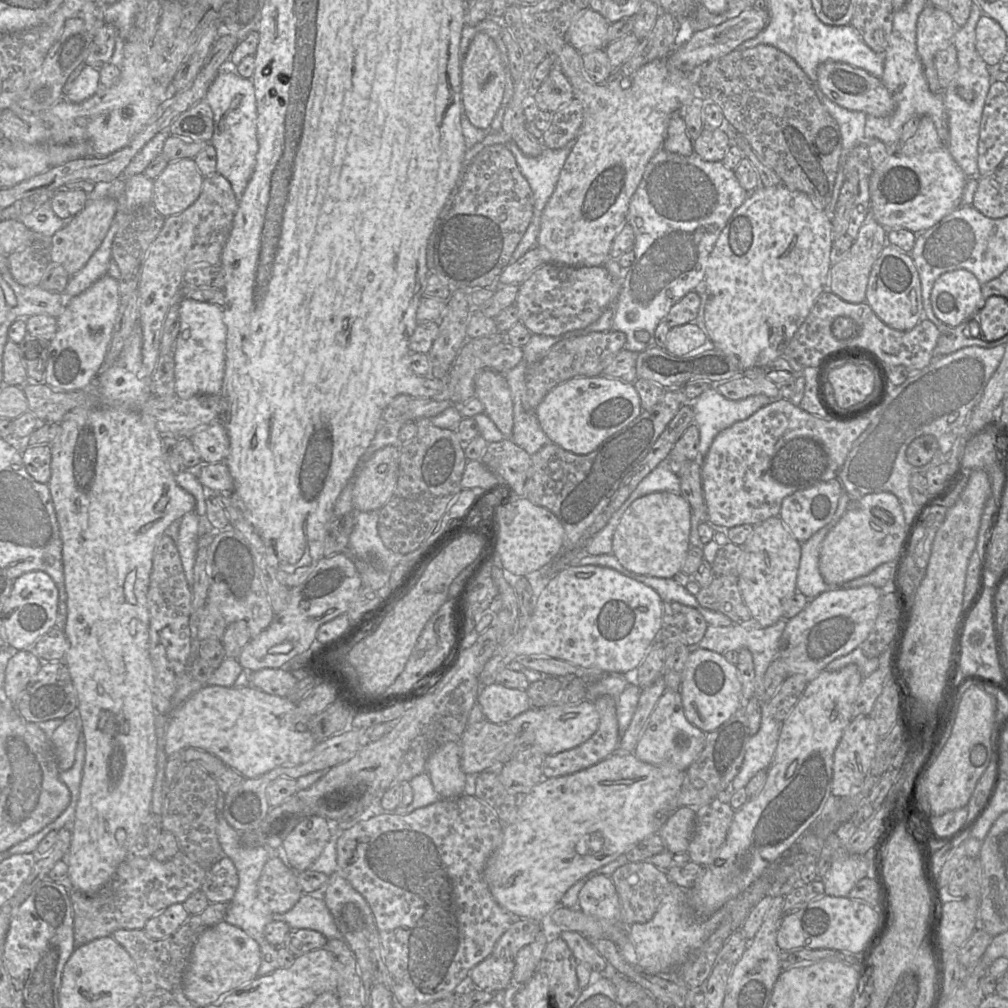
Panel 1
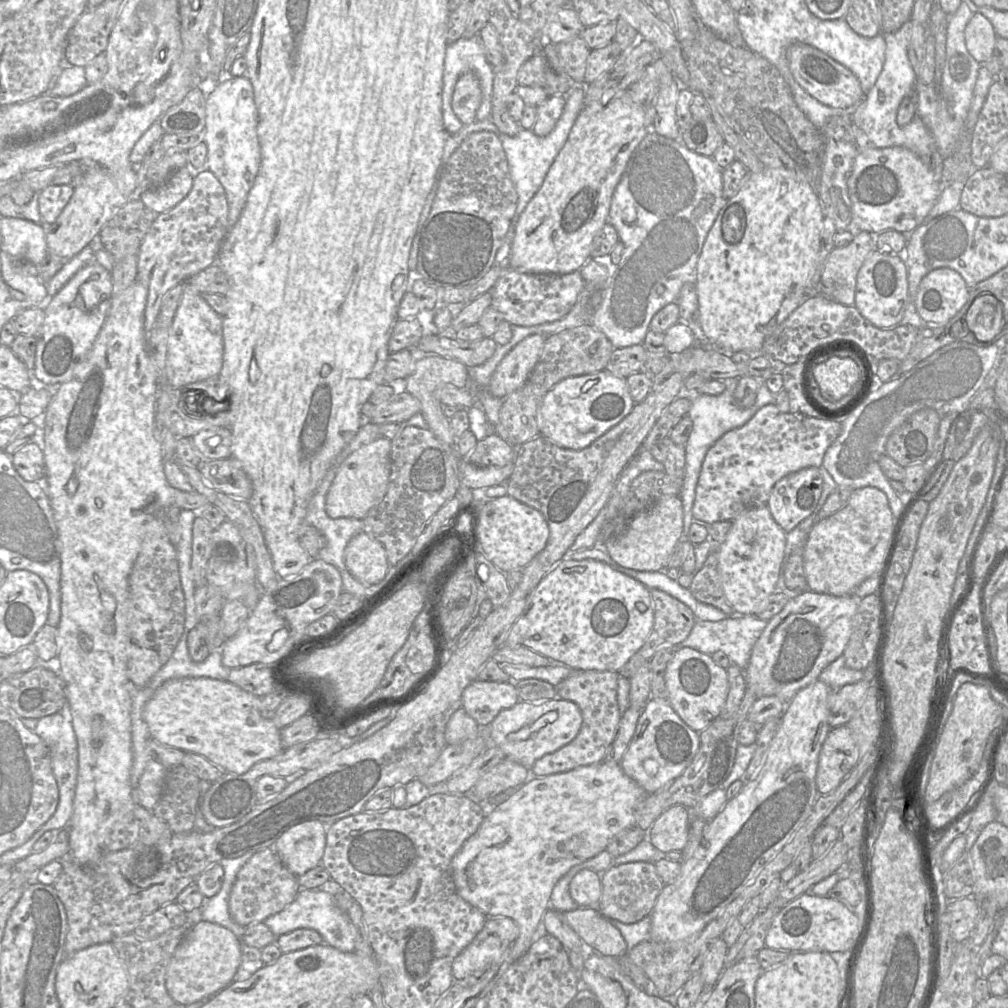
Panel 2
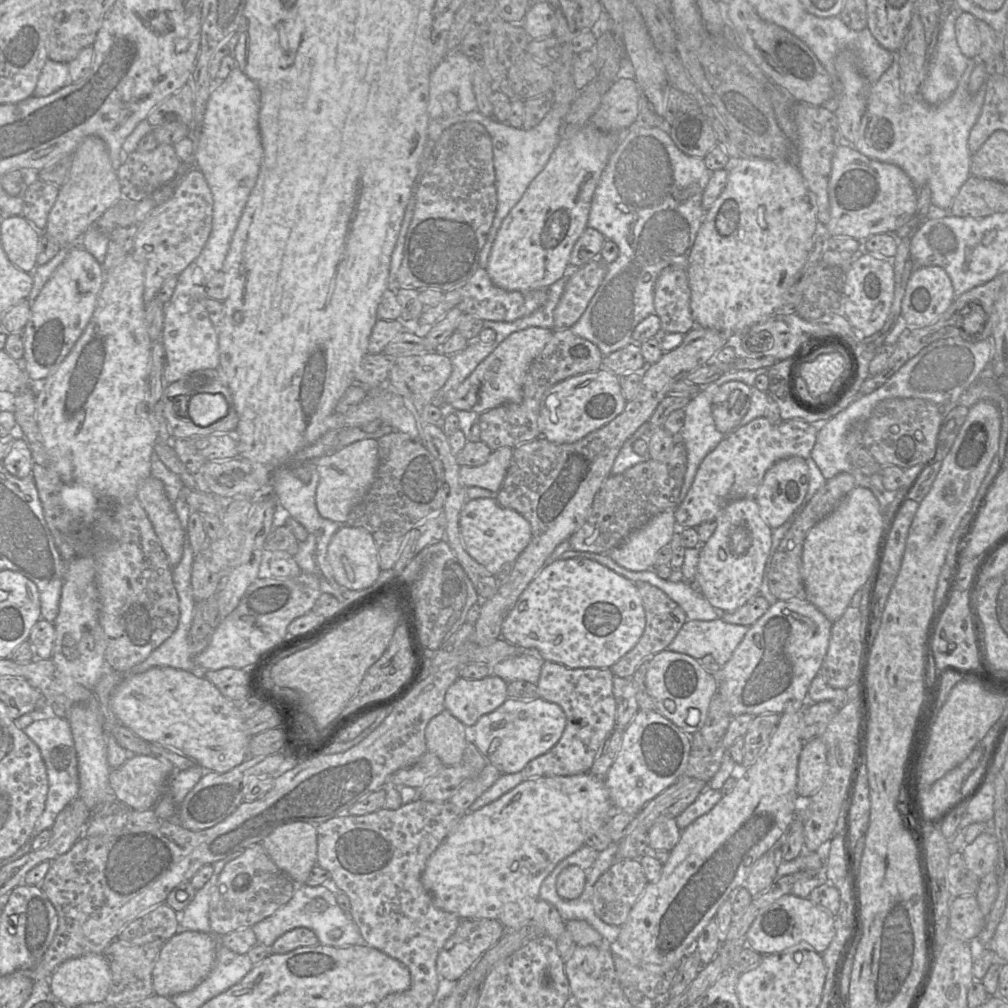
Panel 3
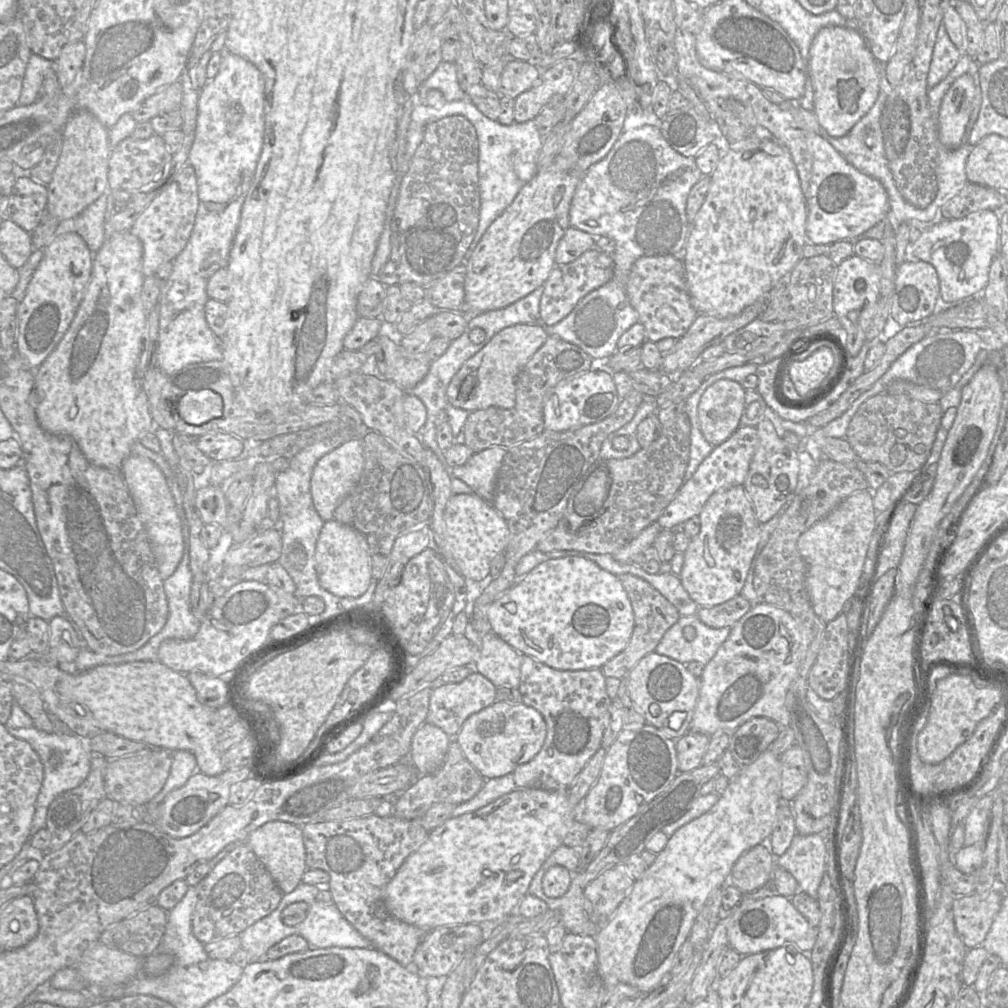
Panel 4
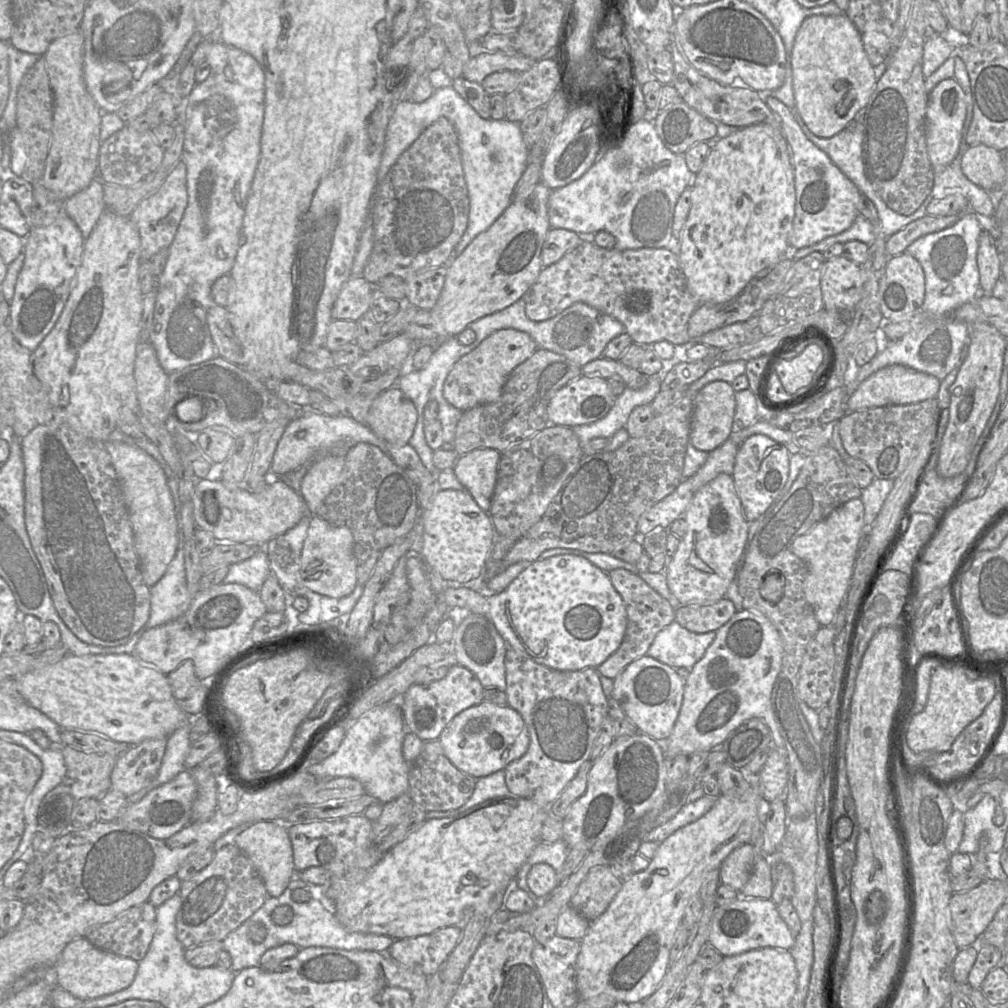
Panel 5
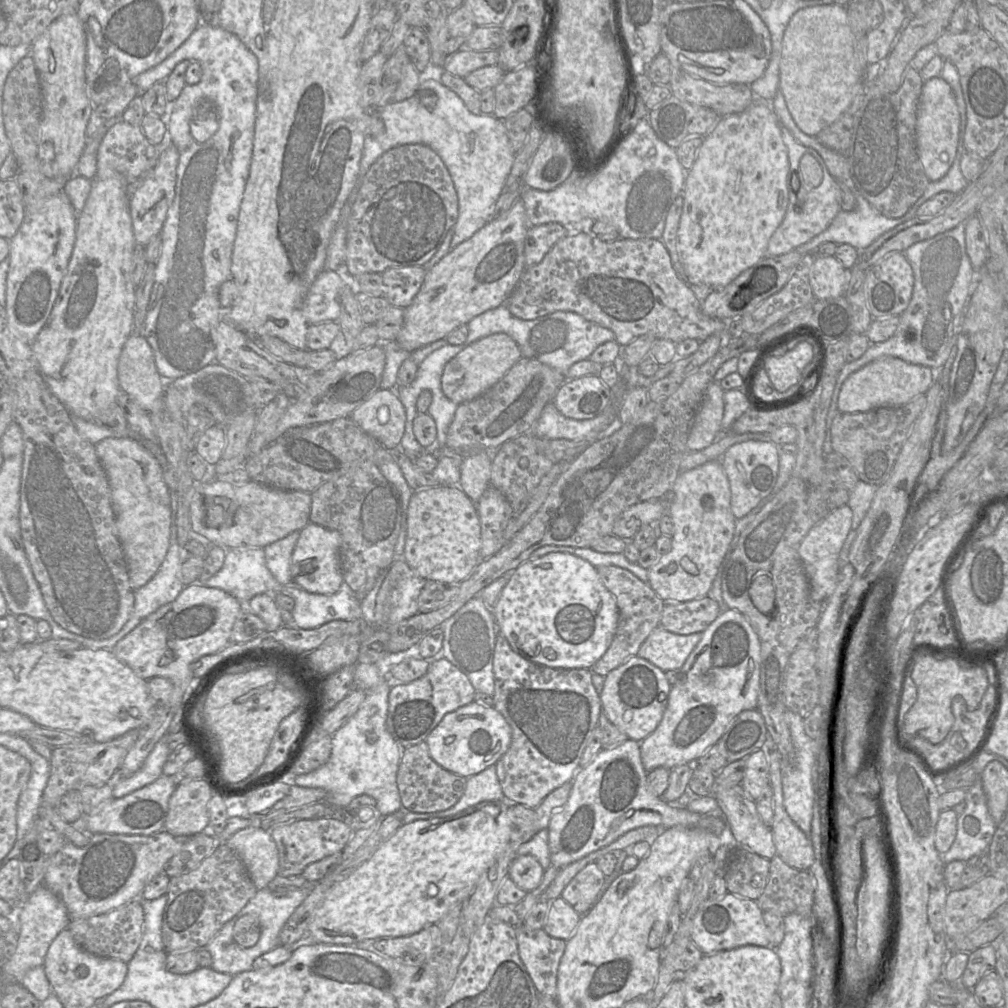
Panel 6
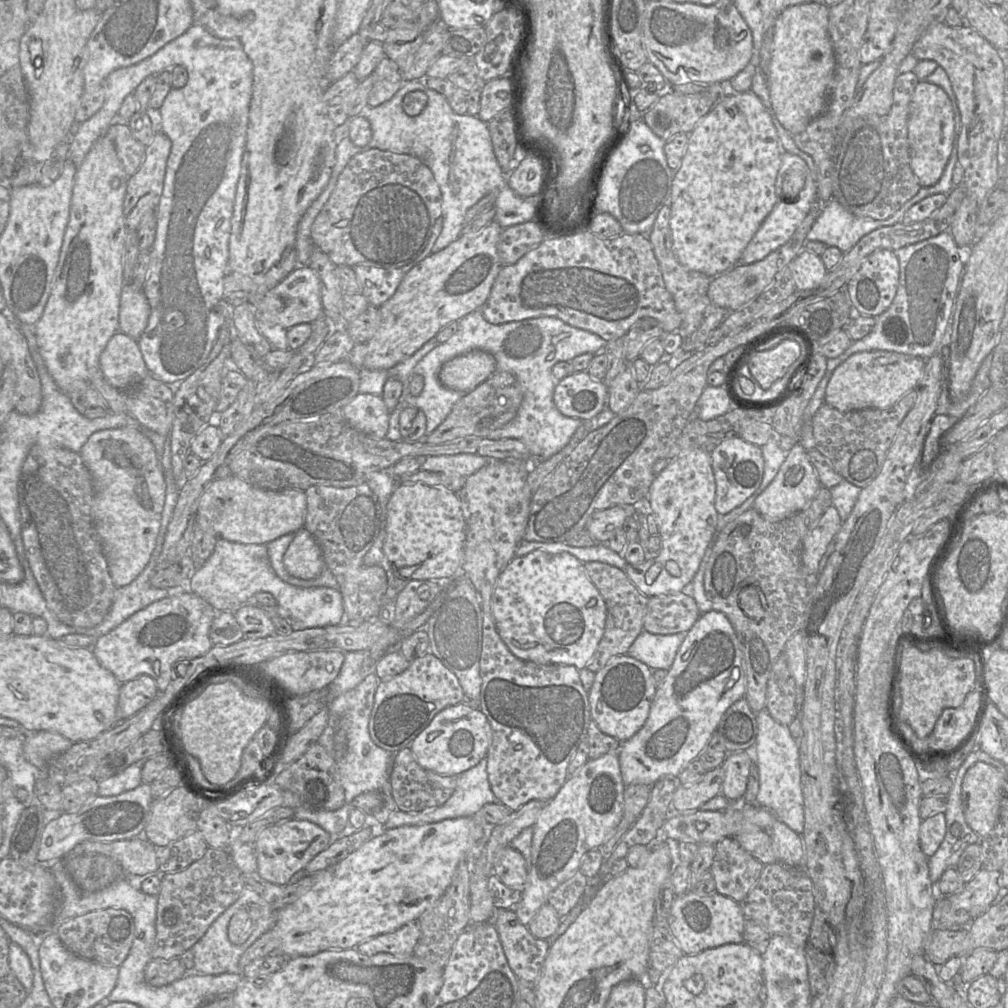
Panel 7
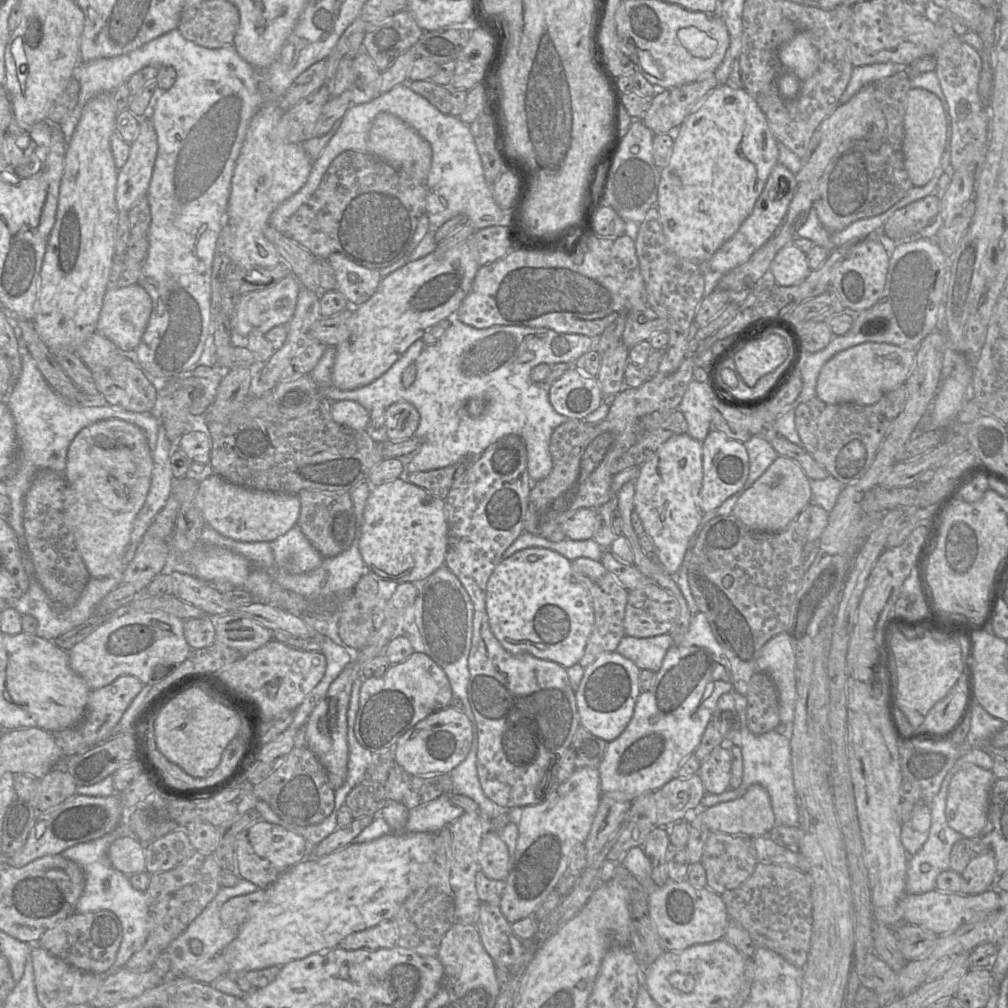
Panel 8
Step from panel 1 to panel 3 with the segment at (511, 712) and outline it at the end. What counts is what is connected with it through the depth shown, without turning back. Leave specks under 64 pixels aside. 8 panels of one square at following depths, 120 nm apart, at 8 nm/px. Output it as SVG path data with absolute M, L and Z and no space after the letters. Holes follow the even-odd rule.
M494 675L481 680L458 678L445 694L445 710L468 729L472 728L480 717L493 712L508 699L507 686Z

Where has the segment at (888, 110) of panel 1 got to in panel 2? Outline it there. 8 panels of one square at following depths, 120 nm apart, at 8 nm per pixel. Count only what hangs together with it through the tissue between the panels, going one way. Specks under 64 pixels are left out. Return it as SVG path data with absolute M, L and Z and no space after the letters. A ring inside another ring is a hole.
M796 42L786 51L795 81L812 97L832 108L853 109L866 94L858 78L845 66L808 44Z

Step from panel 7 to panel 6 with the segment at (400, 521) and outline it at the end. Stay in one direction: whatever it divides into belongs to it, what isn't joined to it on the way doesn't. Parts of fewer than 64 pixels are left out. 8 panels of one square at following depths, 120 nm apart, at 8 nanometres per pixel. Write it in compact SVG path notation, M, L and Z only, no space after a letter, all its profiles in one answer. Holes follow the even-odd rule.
M436 486L414 491L407 508L403 558L421 578L460 584L481 561L481 526L475 503L462 489Z

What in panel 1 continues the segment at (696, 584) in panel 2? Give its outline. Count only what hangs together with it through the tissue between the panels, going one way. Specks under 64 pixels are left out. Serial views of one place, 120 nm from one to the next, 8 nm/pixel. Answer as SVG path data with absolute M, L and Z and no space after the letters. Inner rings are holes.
M731 542L721 545L711 564L711 584L695 595L702 607L720 612L736 624L752 619L738 585L741 568L741 546Z

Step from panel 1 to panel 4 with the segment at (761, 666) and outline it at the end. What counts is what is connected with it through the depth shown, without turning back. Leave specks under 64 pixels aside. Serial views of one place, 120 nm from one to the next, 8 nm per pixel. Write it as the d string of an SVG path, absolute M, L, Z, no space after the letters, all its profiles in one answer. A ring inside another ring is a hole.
M680 616L678 621L665 632L654 652L683 664L693 661L707 664L726 641L730 630L730 627L708 627L697 616Z

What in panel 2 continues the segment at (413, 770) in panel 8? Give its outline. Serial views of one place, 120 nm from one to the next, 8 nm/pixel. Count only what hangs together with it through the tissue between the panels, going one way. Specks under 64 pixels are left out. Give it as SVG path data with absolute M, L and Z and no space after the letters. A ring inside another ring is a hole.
M559 698L540 703L519 701L510 709L501 711L488 726L490 744L499 747L507 759L531 769L533 764L544 755L555 752L570 743L577 736L582 721L581 711L572 701ZM548 712L554 712L556 719L540 730L530 732L530 725Z

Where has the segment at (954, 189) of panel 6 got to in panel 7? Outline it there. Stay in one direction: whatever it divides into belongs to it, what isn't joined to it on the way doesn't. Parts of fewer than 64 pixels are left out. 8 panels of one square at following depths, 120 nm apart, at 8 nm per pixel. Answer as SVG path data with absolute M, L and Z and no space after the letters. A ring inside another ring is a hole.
M957 139L954 140L951 155L946 163L944 171L940 179L932 186L921 187L920 190L906 203L902 205L899 212L891 219L891 225L902 222L902 215L908 208L923 200L924 198L934 194L949 194L955 187L952 182L952 175L957 164Z

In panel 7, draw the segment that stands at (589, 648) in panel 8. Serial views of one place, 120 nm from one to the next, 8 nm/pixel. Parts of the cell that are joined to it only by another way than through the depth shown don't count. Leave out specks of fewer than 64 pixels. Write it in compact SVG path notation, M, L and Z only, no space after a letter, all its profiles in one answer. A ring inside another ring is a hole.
M585 562L585 571L602 596L606 607L604 632L586 669L594 673L602 669L610 659L627 654L629 647L643 631L648 597L630 581L624 570L602 562Z

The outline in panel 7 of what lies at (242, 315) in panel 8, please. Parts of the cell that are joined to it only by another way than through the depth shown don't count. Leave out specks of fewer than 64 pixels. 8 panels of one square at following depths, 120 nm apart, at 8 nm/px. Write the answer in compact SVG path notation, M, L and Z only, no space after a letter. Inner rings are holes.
M297 267L282 281L280 281L274 288L270 289L258 302L258 306L256 307L258 310L258 312L256 313L257 325L258 320L264 320L266 322L277 324L285 329L288 329L295 325L312 323L313 321L324 315L320 290L321 282L314 270L309 267Z

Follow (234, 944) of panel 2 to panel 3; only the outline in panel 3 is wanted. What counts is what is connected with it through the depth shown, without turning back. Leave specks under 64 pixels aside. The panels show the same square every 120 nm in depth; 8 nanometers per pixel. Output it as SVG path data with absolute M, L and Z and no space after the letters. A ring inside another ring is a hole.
M183 931L166 941L152 972L154 993L171 998L193 990L210 973L214 965L219 944L217 938L213 933Z

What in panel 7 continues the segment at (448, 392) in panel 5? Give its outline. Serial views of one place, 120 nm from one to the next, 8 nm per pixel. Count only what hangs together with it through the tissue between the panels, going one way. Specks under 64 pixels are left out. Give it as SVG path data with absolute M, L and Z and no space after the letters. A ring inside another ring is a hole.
M473 350L447 361L440 370L439 379L446 388L466 394L496 371L497 362L490 353Z

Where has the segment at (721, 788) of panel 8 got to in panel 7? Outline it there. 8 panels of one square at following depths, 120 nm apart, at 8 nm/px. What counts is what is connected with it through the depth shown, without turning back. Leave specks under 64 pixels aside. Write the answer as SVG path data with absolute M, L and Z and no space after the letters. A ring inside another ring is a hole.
M746 751L729 753L721 767L724 781L721 794L730 801L742 800L753 760Z

